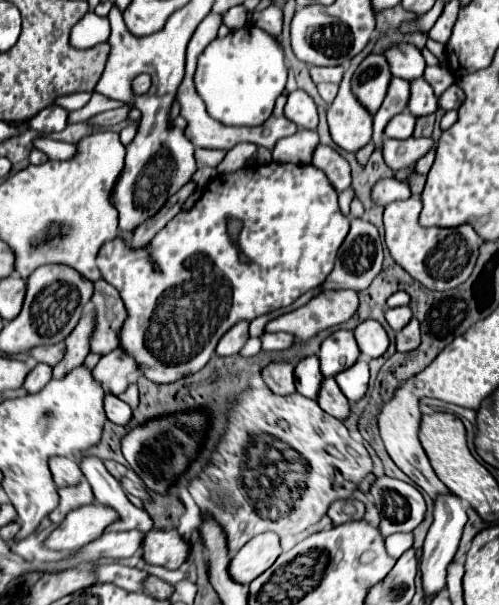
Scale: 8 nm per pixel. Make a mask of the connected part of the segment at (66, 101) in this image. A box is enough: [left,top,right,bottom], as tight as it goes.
[53,93,91,111]

